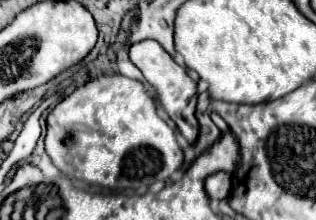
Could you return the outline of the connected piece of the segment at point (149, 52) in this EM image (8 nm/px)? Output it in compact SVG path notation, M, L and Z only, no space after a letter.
M144 40L144 42L132 44L130 46L130 60L142 70L144 78L156 88L162 108L176 122L182 136L184 138L196 138L198 136L198 122L194 118L194 108L196 108L198 96L196 96L196 82L188 76L186 68L178 66L174 62L174 58L164 48L160 48L160 44L156 40Z

